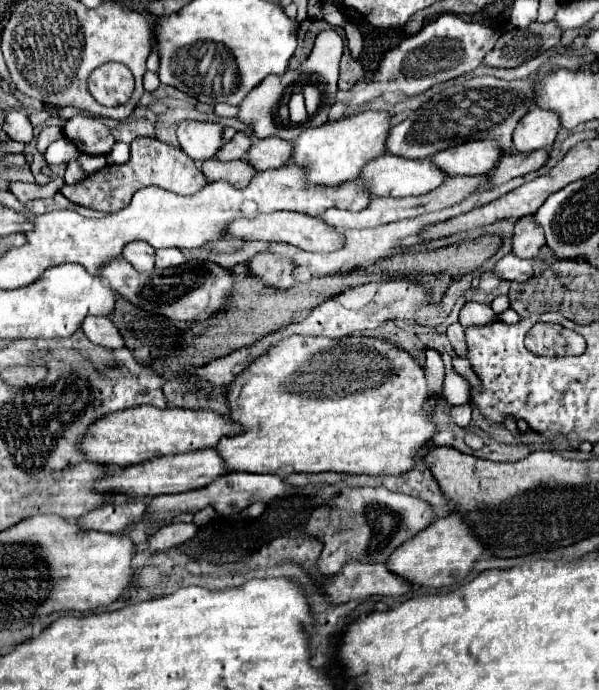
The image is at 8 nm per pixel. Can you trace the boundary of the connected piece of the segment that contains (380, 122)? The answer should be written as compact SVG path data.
M364 111L352 117L342 117L338 121L328 121L322 127L304 129L292 143L292 157L288 165L302 167L310 185L338 187L358 177L358 169L362 169L366 161L372 161L372 157L386 153L382 149L382 137L386 137L388 129L390 115L380 111Z

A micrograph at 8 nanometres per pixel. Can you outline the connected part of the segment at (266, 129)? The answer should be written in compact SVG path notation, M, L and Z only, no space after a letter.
M290 69L282 77L278 77L278 75L266 77L266 81L262 81L262 85L254 87L252 93L248 97L244 97L236 117L242 123L250 125L258 139L266 139L266 137L278 135L282 139L294 141L294 137L298 137L298 133L304 129L304 125L298 125L294 129L292 127L290 129L278 127L274 123L274 109L278 107L284 89L290 85L290 81L294 81L298 77L300 77L300 69L298 71Z

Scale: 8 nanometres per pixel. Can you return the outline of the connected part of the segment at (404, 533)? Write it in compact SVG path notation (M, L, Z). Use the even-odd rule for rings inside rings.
M360 487L344 489L332 503L318 507L306 531L324 543L324 553L318 559L318 567L324 575L334 575L348 559L360 559L370 563L384 563L388 557L422 529L426 529L436 519L430 503L388 491L384 487Z

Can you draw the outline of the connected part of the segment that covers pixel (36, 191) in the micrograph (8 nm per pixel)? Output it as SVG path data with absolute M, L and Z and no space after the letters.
M52 177L52 181L48 181L46 185L38 185L38 183L12 183L10 191L18 197L18 201L28 203L32 199L48 199L54 197L60 189L64 187L64 179L62 177Z

